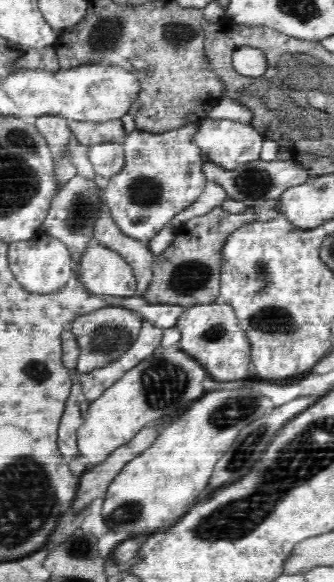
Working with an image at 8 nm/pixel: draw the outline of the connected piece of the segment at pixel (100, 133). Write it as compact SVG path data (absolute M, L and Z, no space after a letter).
M121 118L108 120L108 122L80 122L67 119L67 123L73 138L76 138L76 141L84 146L103 144L106 141L119 143L127 136Z

